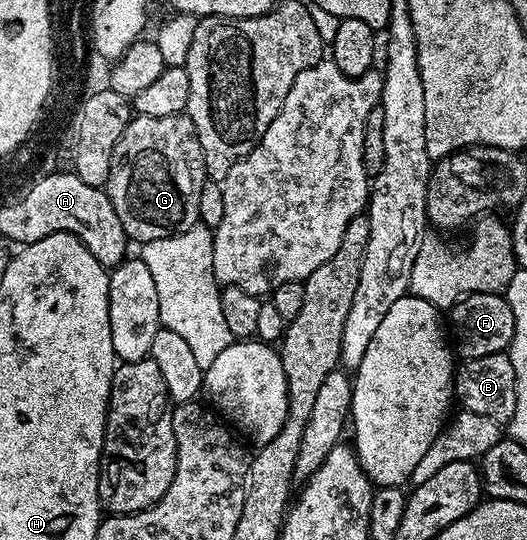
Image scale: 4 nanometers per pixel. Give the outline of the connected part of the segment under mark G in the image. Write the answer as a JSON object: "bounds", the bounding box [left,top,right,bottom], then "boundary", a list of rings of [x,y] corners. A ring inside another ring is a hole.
{"bounds":[107,112,206,244],"boundary":[[[178,112],[176,114],[168,114],[167,116],[155,116],[154,118],[130,117],[127,128],[123,132],[123,136],[119,136],[119,140],[115,144],[115,152],[111,156],[111,172],[109,173],[109,181],[107,183],[107,193],[111,200],[111,208],[115,208],[115,216],[119,216],[119,224],[123,224],[126,235],[132,241],[134,238],[137,244],[162,242],[168,238],[177,238],[183,232],[187,232],[187,228],[191,228],[193,222],[198,221],[199,184],[206,173],[205,165],[201,159],[201,150],[197,147],[197,138],[193,135],[189,119],[185,117],[184,113]]]}

